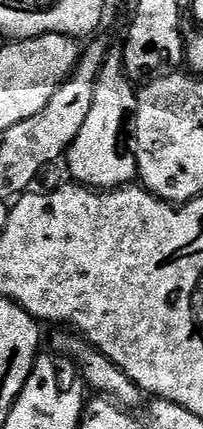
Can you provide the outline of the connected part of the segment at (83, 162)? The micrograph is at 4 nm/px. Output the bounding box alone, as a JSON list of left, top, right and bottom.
[63,51,138,190]

